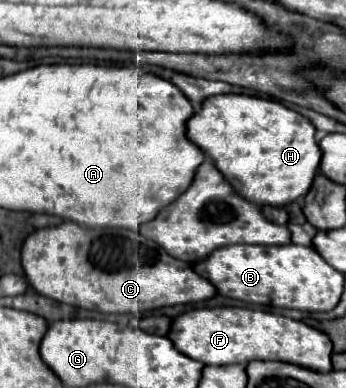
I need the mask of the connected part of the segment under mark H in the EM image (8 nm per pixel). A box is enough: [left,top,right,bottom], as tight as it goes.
[187,95,321,207]

